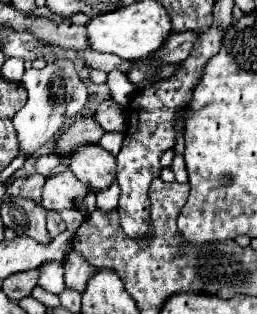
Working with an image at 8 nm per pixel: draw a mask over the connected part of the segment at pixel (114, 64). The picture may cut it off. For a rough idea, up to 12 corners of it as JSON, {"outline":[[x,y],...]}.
{"outline":[[93,50],[79,52],[97,70],[123,74],[133,68],[129,60]]}

